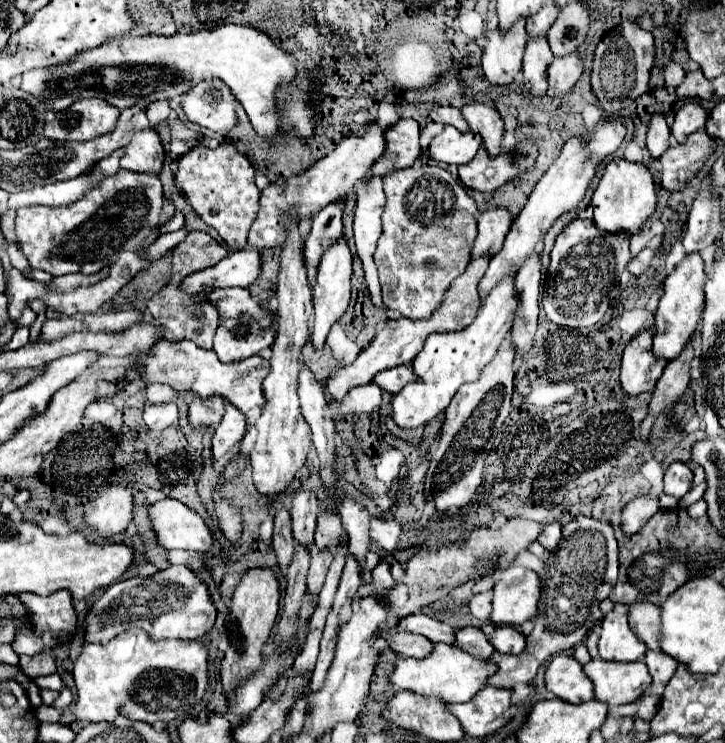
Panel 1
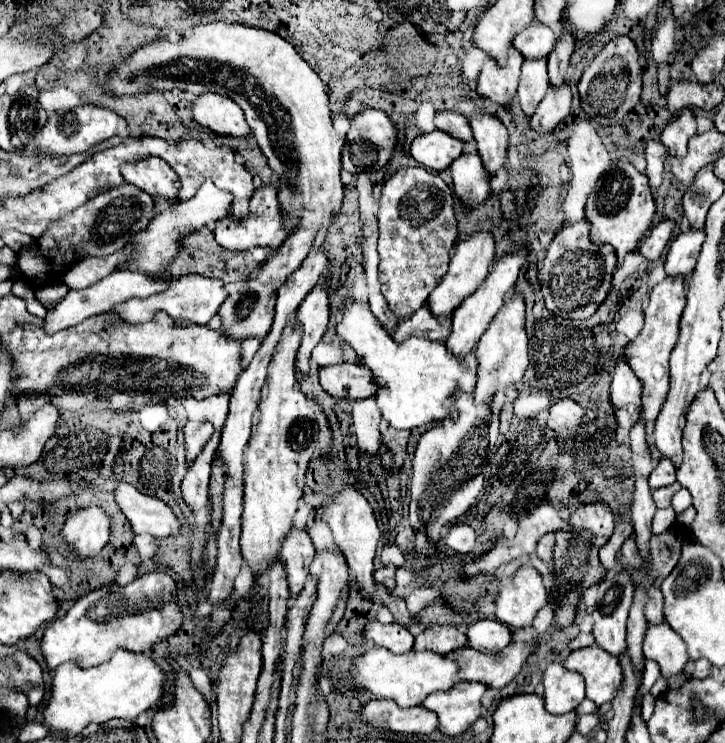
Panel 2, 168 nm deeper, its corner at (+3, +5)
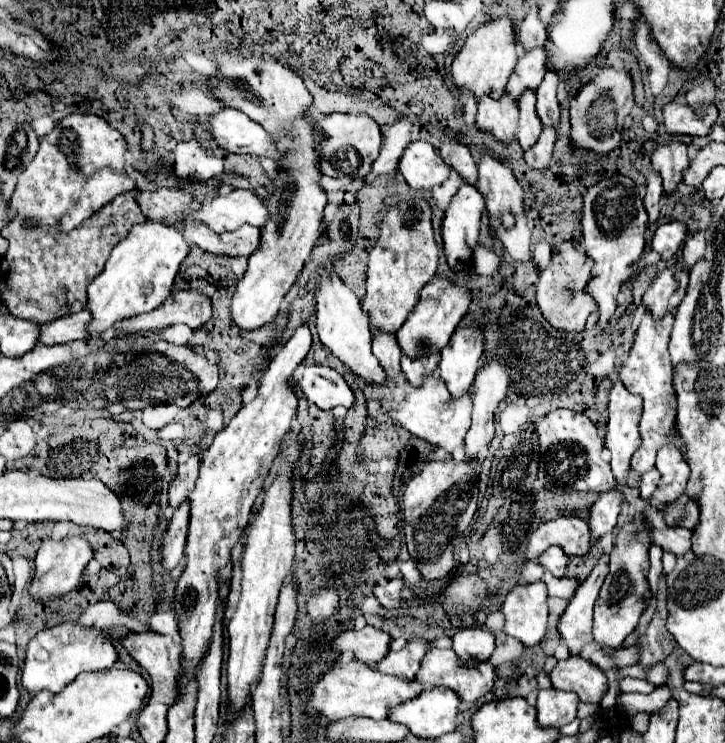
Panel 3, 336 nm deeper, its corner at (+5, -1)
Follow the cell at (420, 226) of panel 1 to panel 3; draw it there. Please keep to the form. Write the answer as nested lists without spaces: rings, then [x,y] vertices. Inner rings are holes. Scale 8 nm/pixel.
[[[414,200],[414,202],[402,202],[398,206],[392,206],[382,222],[382,234],[376,240],[372,252],[370,252],[370,262],[368,262],[368,284],[366,284],[366,296],[362,300],[362,310],[368,314],[368,324],[372,334],[394,334],[410,310],[418,302],[418,292],[434,278],[436,274],[436,264],[438,264],[438,248],[434,242],[434,232],[432,232],[432,220],[430,220],[432,208],[426,200]]]

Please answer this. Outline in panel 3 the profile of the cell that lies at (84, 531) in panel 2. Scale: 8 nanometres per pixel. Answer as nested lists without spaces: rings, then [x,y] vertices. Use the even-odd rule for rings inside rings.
[[[76,536],[76,538],[64,538],[64,540],[44,540],[42,546],[36,552],[36,568],[34,568],[34,578],[30,582],[30,594],[32,598],[46,602],[46,600],[54,600],[60,598],[64,594],[68,594],[70,590],[74,590],[80,582],[80,576],[86,568],[86,564],[92,560],[94,552],[90,550],[90,544],[86,542],[86,538]]]

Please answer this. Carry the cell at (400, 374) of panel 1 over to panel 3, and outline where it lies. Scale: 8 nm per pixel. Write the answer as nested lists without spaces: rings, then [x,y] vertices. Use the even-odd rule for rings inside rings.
[[[308,366],[296,386],[306,394],[308,402],[318,406],[320,410],[332,410],[336,406],[350,408],[354,404],[350,386],[336,370],[328,366]]]

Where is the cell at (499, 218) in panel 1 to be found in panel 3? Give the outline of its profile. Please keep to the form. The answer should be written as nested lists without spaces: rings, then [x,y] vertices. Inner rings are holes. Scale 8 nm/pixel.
[[[434,278],[432,282],[428,282],[420,290],[418,304],[414,306],[414,310],[410,312],[410,316],[406,318],[402,328],[394,334],[402,354],[406,354],[408,358],[414,360],[422,352],[440,352],[446,346],[446,342],[450,340],[450,336],[454,334],[454,330],[456,330],[458,322],[462,320],[462,316],[466,314],[468,306],[470,306],[468,288],[454,286],[450,280],[440,280],[440,278]]]

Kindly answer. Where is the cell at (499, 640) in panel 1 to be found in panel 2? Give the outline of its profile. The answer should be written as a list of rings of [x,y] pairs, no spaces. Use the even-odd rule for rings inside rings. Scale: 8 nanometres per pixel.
[[[478,620],[468,628],[470,646],[484,654],[496,654],[512,642],[512,632],[498,620]]]

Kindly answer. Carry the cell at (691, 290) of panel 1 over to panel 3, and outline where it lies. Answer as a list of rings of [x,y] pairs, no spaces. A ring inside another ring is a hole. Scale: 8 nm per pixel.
[[[650,314],[642,316],[640,328],[634,338],[634,346],[628,354],[628,360],[620,368],[620,380],[622,384],[636,396],[642,396],[644,400],[644,412],[640,420],[640,434],[642,434],[642,446],[632,456],[632,470],[638,474],[644,474],[654,468],[654,460],[658,450],[664,444],[672,444],[680,450],[682,456],[686,456],[684,440],[680,438],[676,430],[676,392],[672,386],[672,362],[668,354],[668,340],[672,332],[672,314],[654,320]]]

